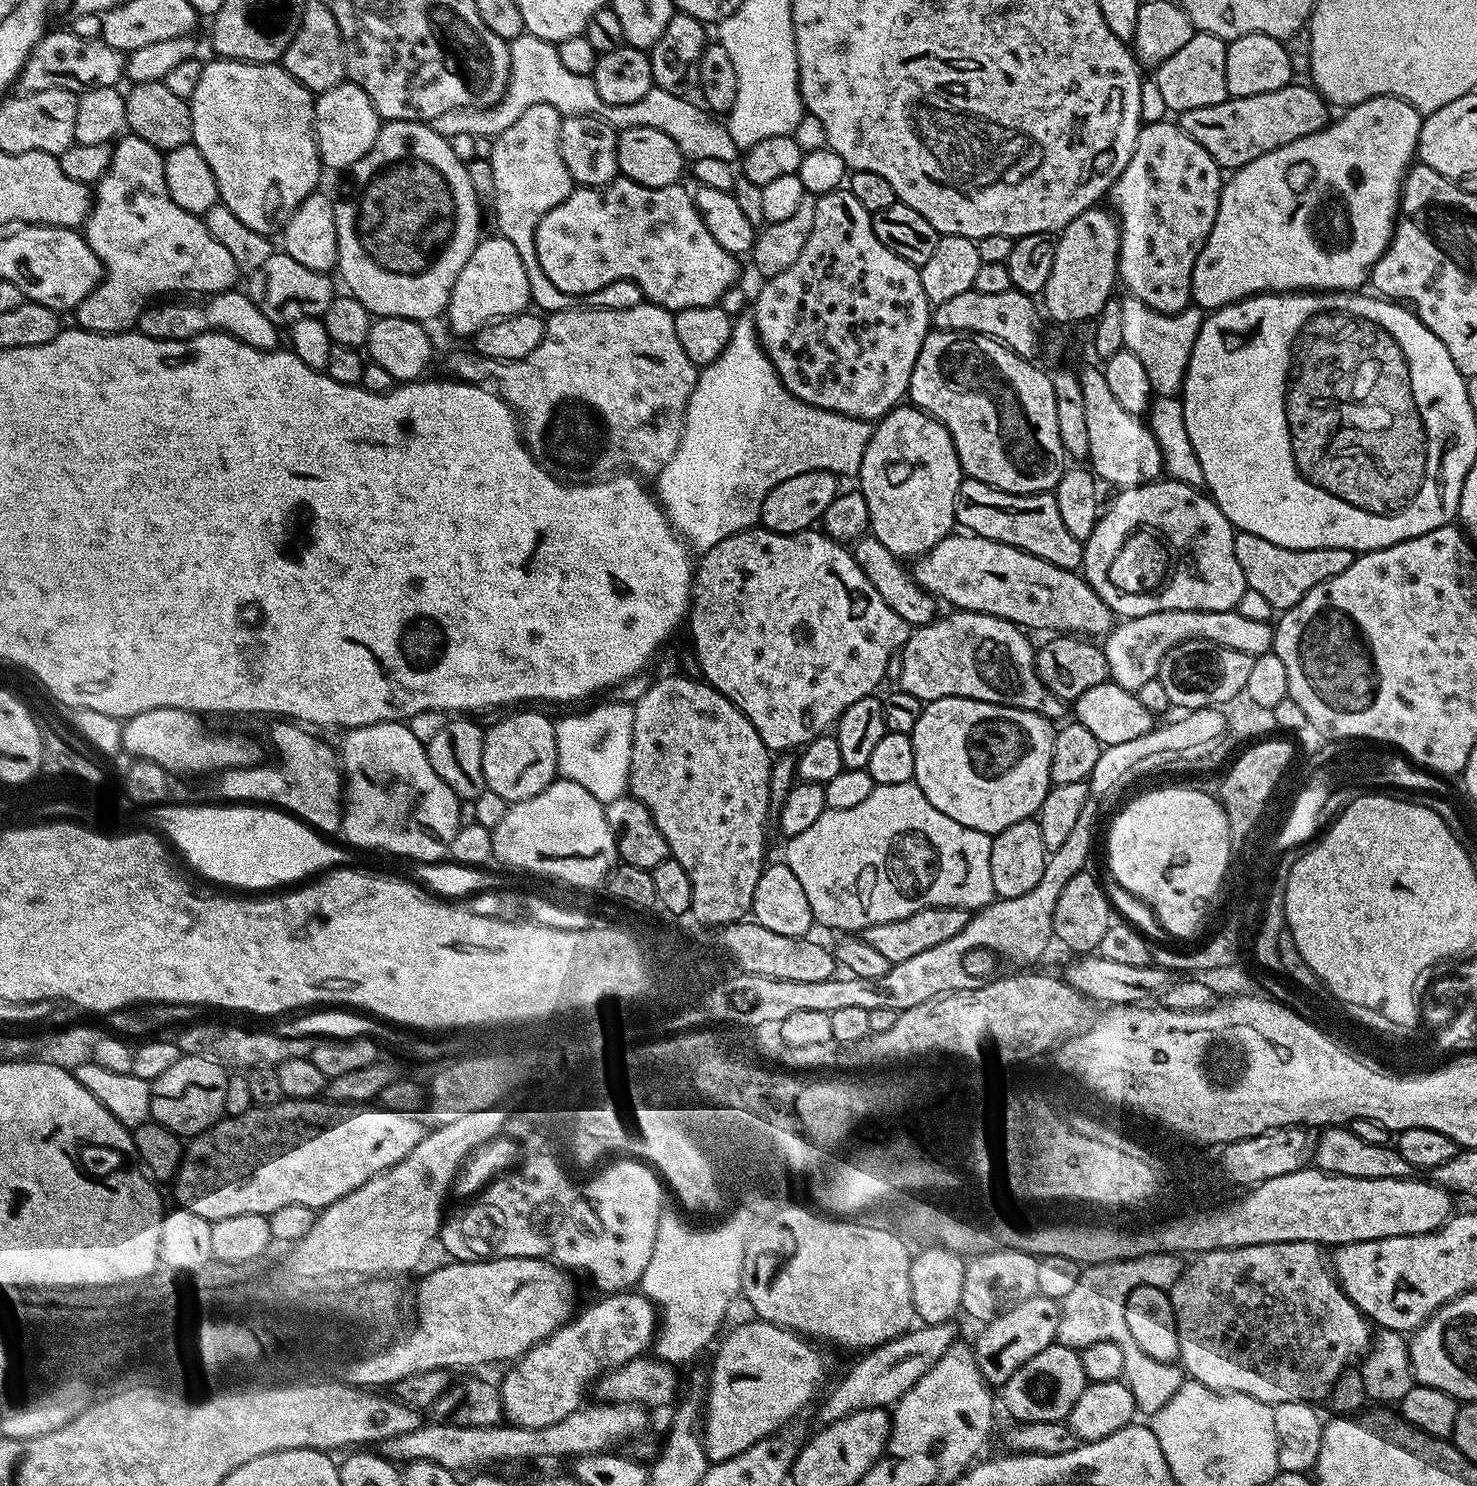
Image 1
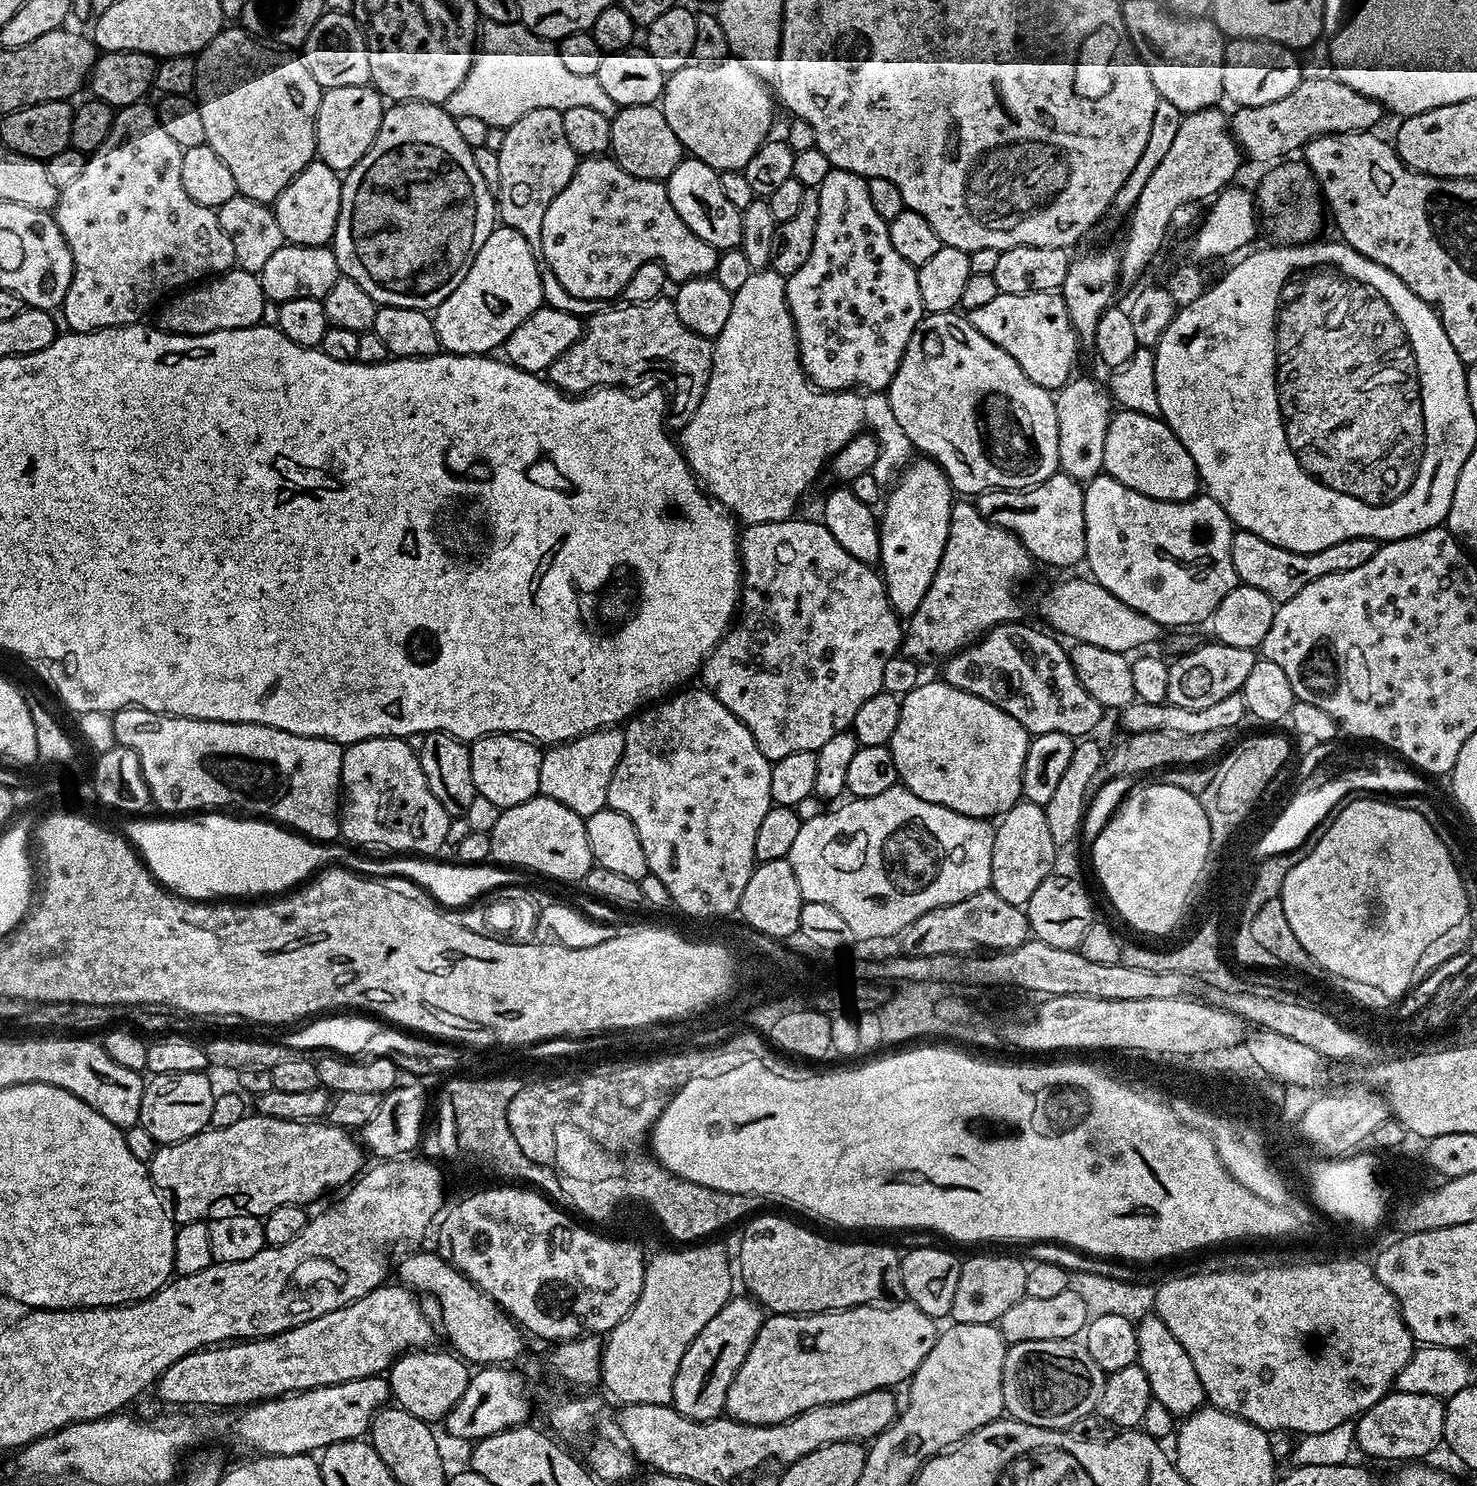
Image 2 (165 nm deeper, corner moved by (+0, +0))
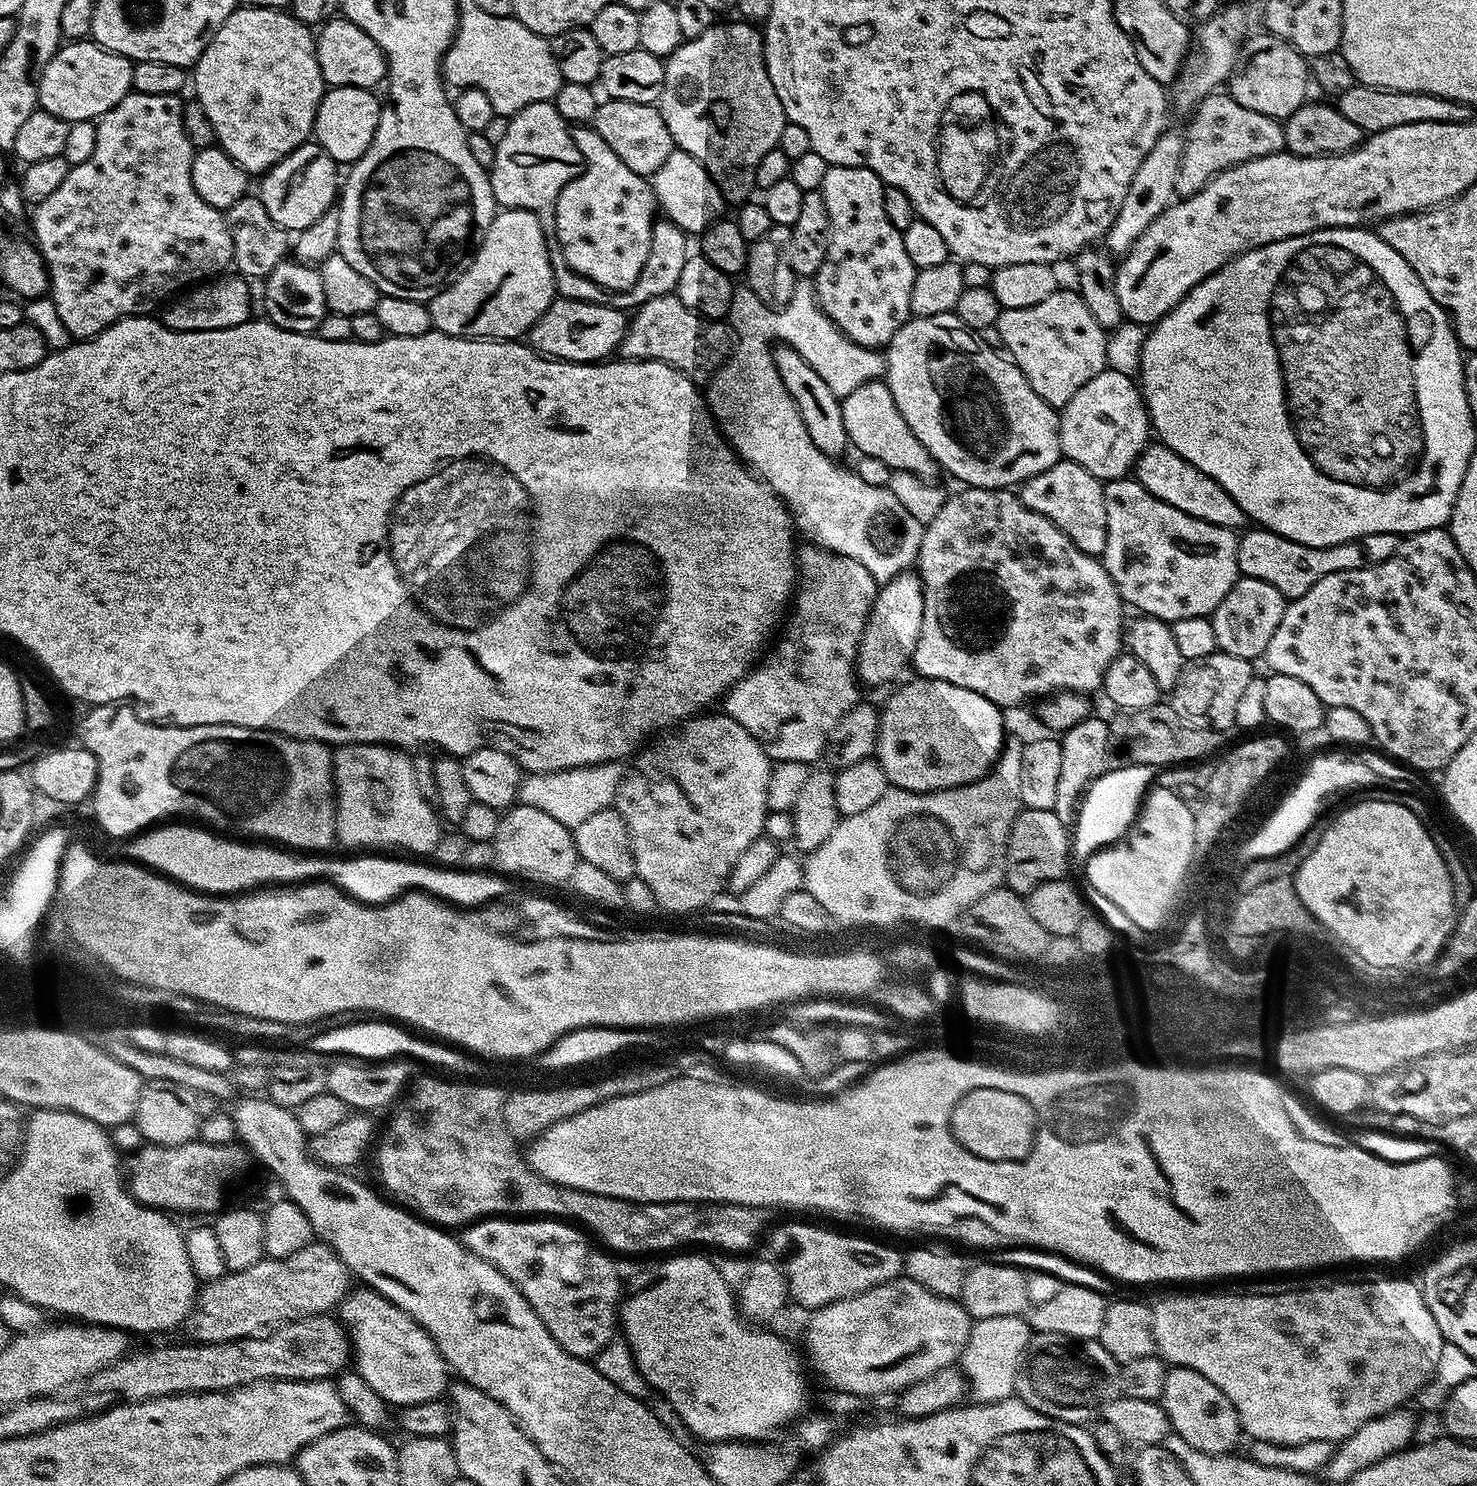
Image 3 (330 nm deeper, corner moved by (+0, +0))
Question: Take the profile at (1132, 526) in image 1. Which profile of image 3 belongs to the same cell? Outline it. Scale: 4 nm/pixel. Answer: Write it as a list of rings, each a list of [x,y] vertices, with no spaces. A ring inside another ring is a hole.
[[[1134,478],[1110,480],[1104,484],[1106,498],[1106,546],[1102,563],[1110,574],[1121,600],[1137,613],[1159,620],[1181,620],[1195,616],[1211,617],[1226,594],[1241,577],[1238,570],[1237,533],[1230,528],[1190,518],[1166,502],[1154,498]]]

